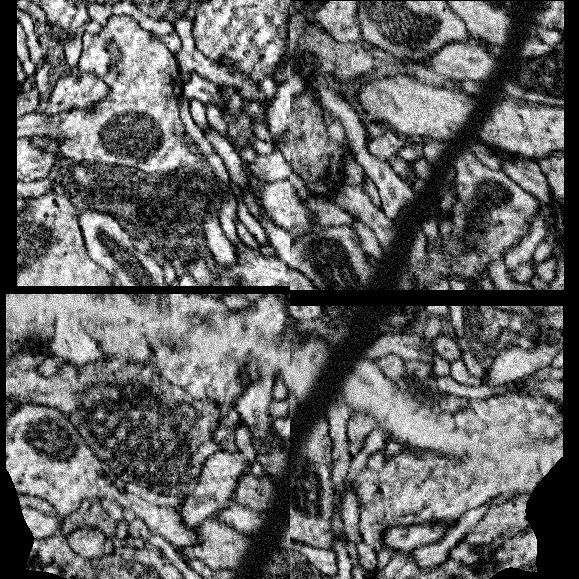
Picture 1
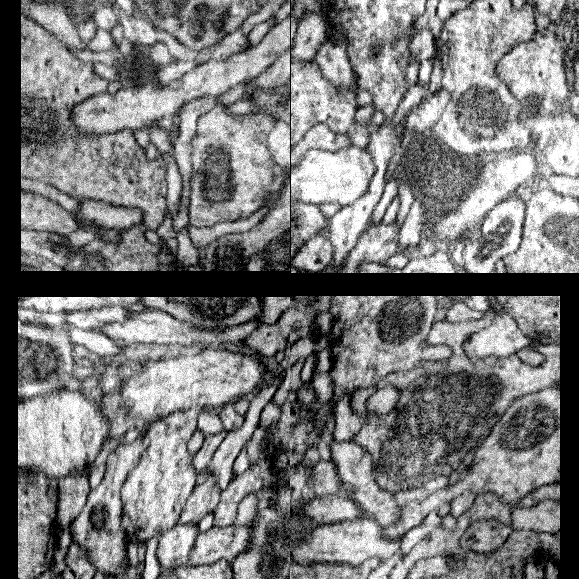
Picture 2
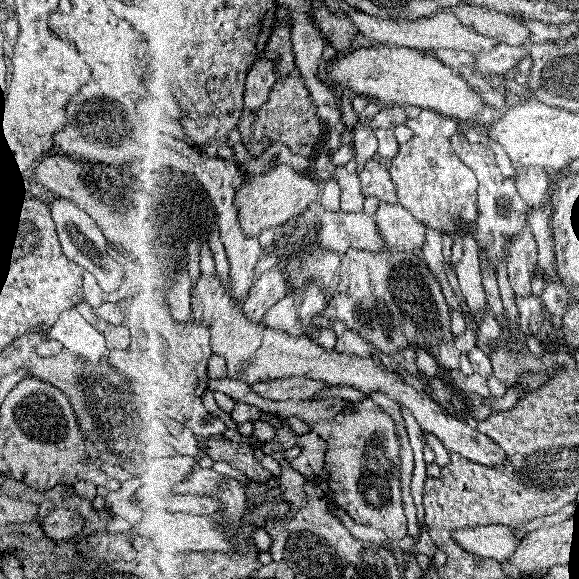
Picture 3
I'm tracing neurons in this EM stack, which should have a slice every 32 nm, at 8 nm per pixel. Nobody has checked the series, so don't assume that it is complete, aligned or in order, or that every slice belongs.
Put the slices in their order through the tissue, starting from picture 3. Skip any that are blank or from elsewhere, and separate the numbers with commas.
3, 2, 1

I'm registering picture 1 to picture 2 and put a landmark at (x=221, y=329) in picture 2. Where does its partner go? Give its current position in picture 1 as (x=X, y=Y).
(x=394, y=51)

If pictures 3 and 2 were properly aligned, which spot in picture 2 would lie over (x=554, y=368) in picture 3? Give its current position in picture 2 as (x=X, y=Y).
(x=28, y=3)

